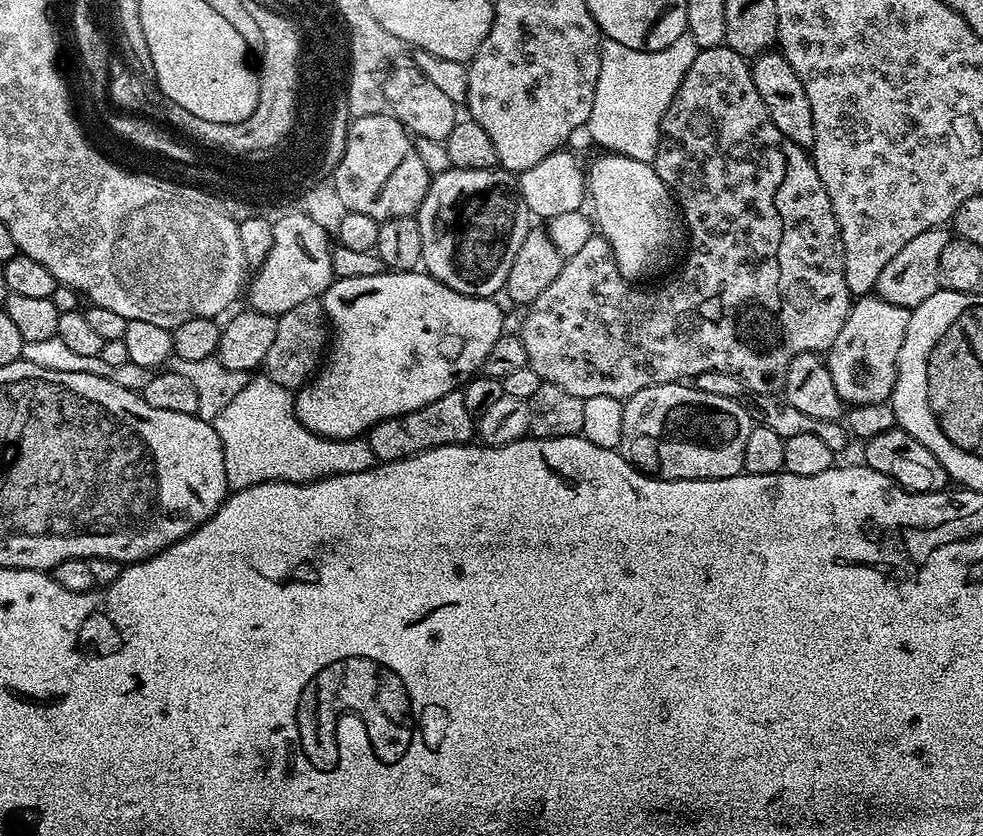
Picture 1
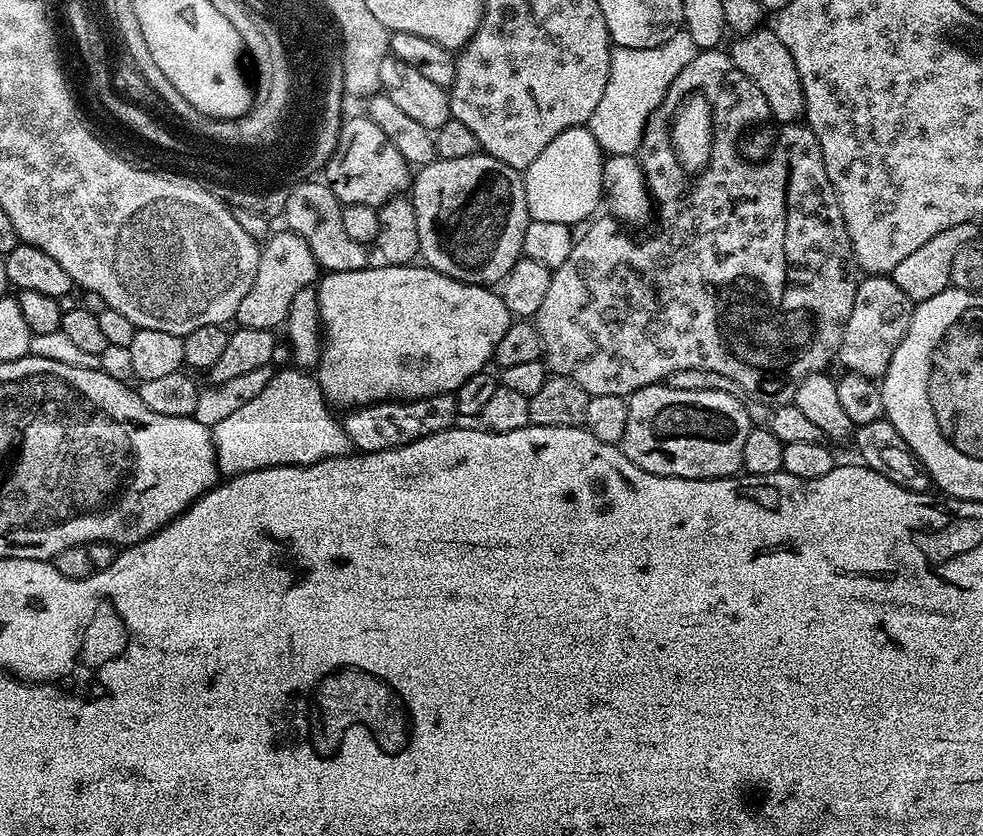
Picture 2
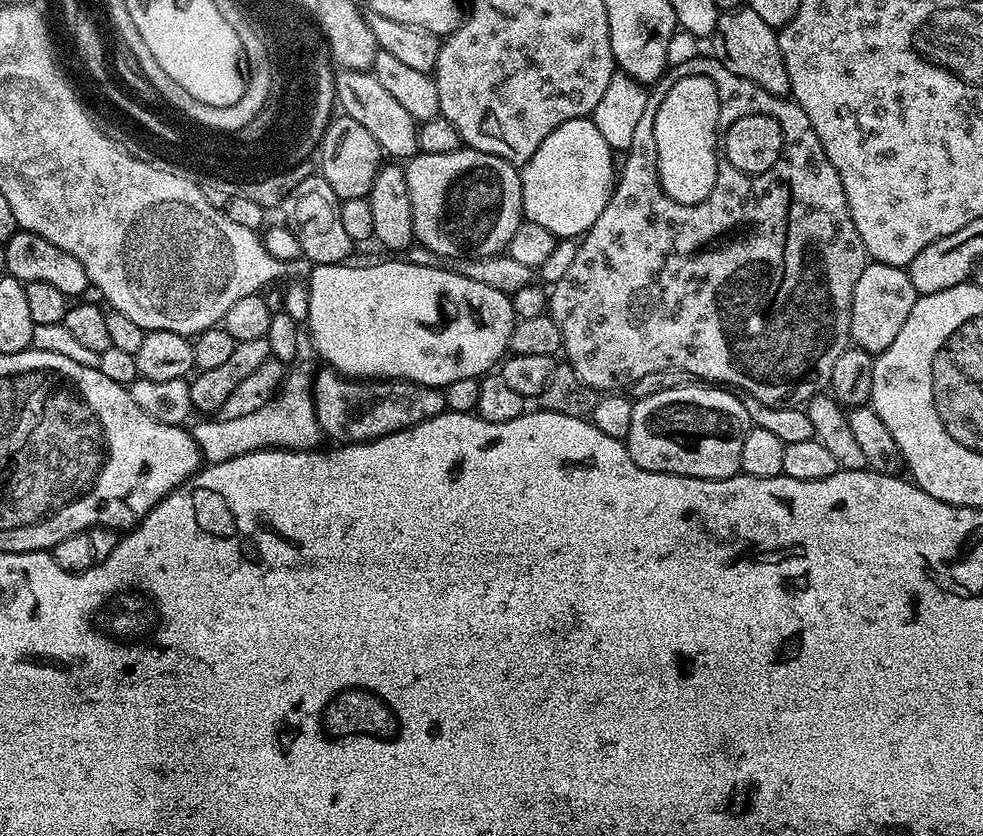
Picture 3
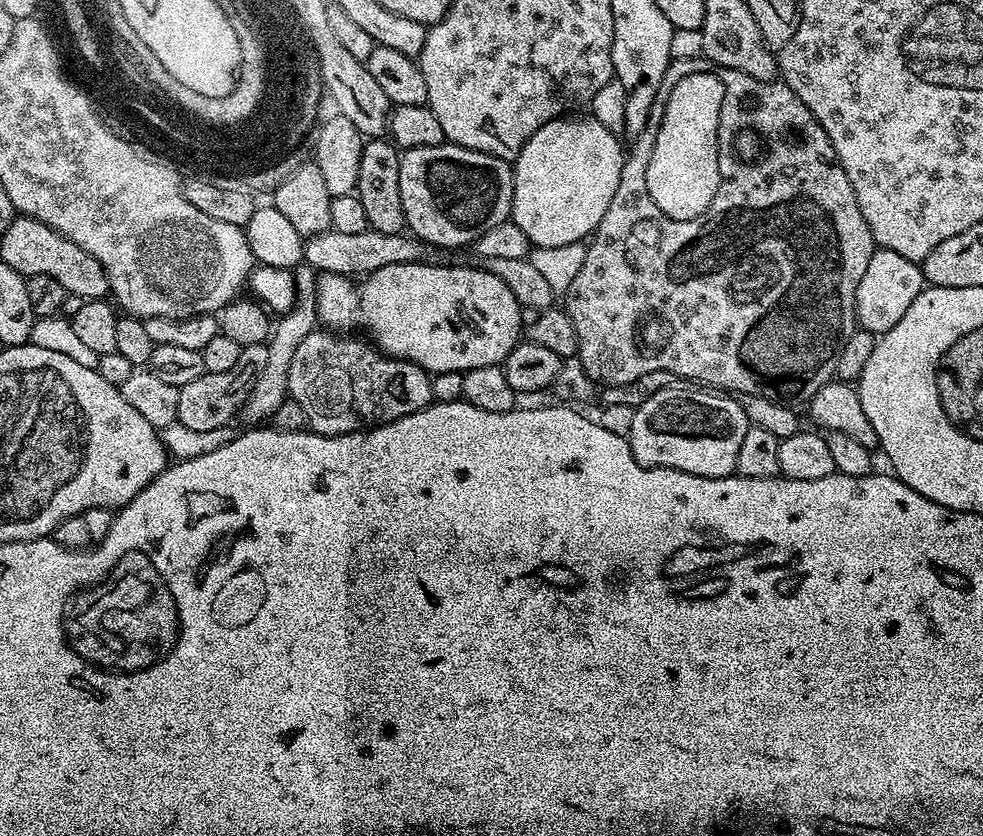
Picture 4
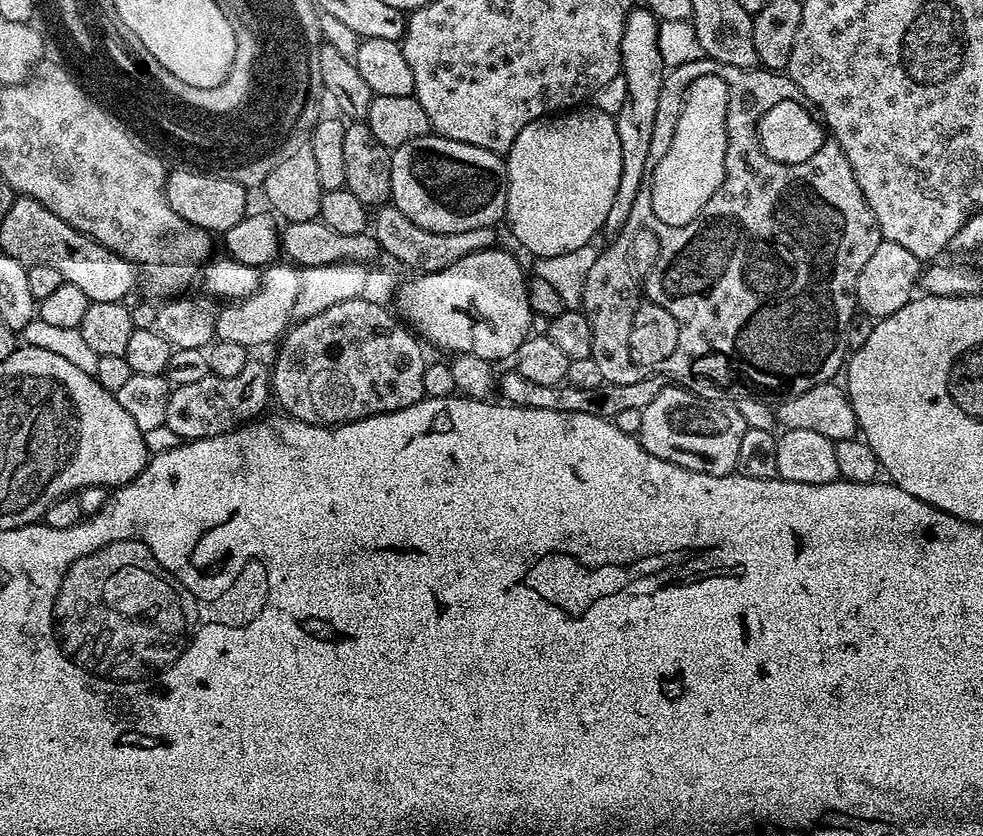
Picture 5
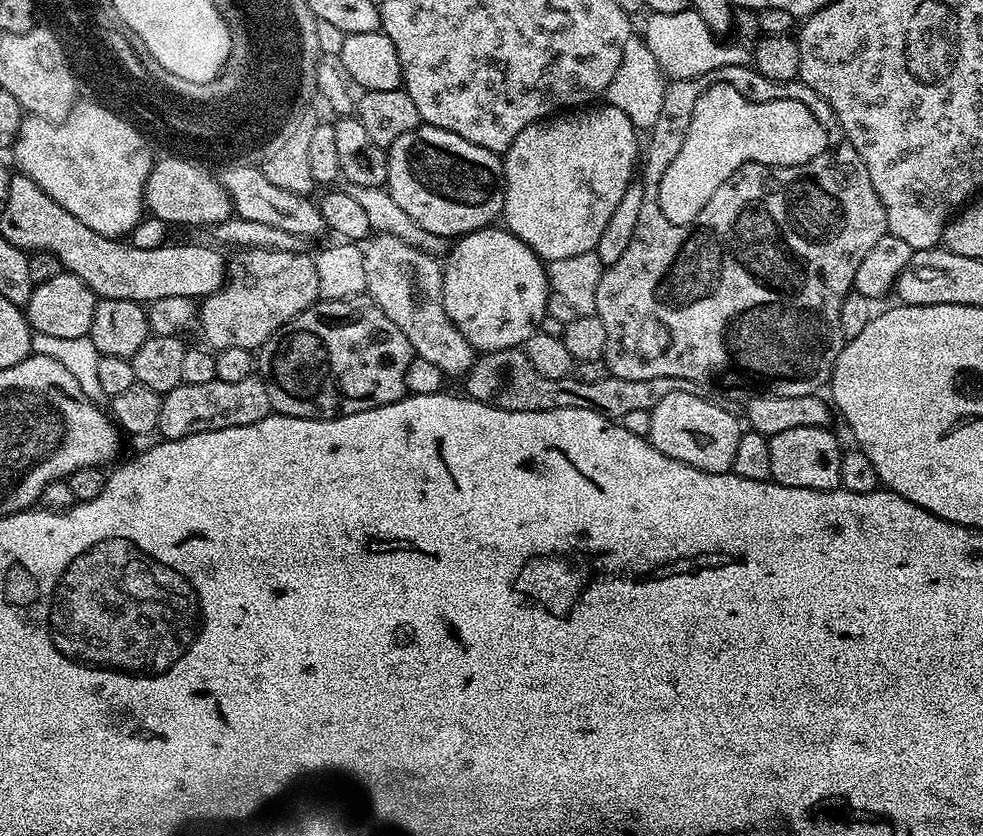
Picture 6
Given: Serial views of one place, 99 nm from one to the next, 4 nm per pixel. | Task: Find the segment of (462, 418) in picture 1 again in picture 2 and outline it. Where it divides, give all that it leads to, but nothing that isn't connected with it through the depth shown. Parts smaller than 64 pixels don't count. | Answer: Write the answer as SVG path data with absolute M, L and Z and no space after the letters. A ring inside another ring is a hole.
M453 393L427 396L417 400L379 400L377 404L362 404L345 411L342 416L344 430L357 453L381 452L438 434L457 423L456 398Z

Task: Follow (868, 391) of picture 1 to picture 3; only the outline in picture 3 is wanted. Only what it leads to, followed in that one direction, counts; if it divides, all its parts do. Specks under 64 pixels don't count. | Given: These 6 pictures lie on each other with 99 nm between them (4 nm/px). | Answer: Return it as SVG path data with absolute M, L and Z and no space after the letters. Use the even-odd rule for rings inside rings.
M869 262L854 285L854 298L850 306L851 343L862 351L873 354L884 352L886 346L898 338L898 330L902 330L902 322L910 318L910 310L914 310L917 299L914 282L910 282L905 269Z

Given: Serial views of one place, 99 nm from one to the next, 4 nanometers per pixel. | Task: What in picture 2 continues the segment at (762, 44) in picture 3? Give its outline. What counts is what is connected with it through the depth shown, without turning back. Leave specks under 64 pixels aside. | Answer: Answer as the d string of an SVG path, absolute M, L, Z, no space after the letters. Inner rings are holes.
M761 26L754 32L746 32L735 37L732 48L730 47L730 55L734 66L738 66L738 70L742 70L742 74L746 74L746 78L750 78L750 82L754 82L754 86L758 86L758 90L762 90L762 98L766 98L766 106L768 107L771 119L777 120L777 125L795 124L804 116L804 95L802 94L802 78L798 78L798 66L794 66L794 58L790 58L790 50L786 50L786 46L782 46L782 38L778 38L775 30L768 26Z

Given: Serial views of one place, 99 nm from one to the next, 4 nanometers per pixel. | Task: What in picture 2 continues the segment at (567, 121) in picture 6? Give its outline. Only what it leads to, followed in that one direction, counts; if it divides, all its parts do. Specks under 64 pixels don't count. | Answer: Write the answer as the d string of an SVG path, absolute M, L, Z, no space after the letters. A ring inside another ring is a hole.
M587 127L571 128L558 134L558 138L554 138L554 142L550 142L550 146L546 146L546 150L542 150L542 154L538 154L538 158L534 158L534 162L530 162L530 166L523 169L529 217L538 222L558 222L569 226L576 226L580 223L583 225L593 215L591 212L599 204L601 207L605 159L605 153L600 149L598 142L592 137Z

